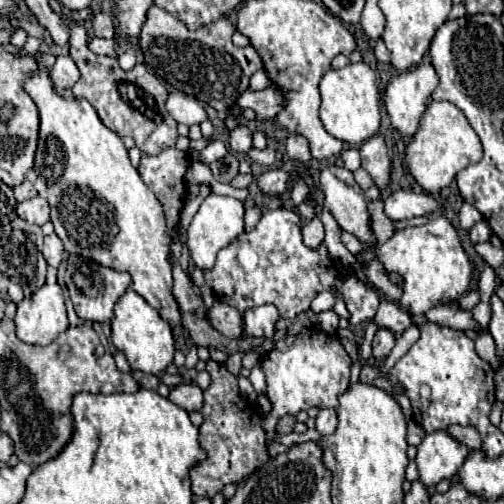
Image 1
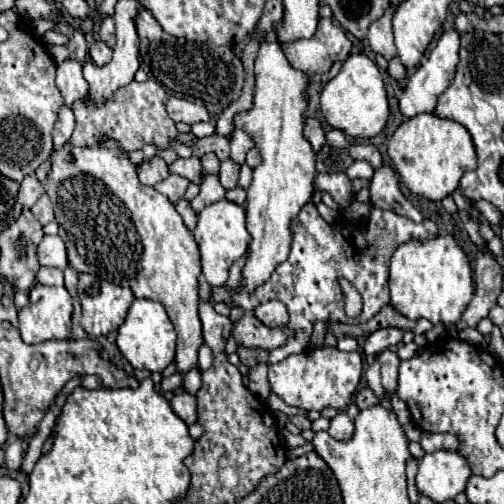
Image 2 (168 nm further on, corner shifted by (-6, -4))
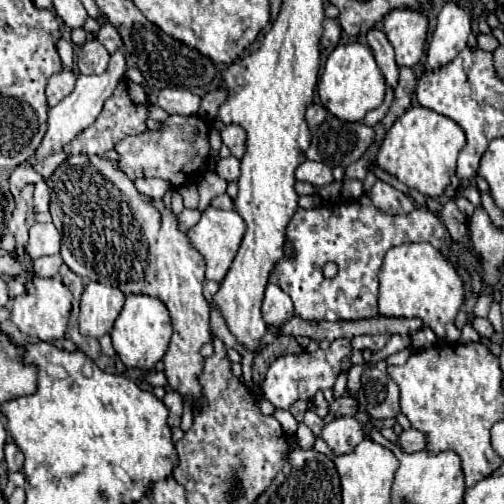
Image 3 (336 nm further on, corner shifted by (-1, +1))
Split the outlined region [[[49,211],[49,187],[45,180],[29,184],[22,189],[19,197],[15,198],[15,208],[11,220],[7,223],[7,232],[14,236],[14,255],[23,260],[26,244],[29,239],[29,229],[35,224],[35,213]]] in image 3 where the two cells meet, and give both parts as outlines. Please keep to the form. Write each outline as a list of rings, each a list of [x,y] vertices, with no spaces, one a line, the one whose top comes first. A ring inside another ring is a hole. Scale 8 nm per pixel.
[[[45,180],[33,184],[33,209],[36,214],[49,211],[49,187]]]
[[[33,184],[27,185],[19,197],[15,198],[15,208],[11,220],[7,223],[7,232],[14,236],[14,255],[23,260],[26,253],[26,244],[29,239],[29,229],[35,224],[35,211],[33,209]]]

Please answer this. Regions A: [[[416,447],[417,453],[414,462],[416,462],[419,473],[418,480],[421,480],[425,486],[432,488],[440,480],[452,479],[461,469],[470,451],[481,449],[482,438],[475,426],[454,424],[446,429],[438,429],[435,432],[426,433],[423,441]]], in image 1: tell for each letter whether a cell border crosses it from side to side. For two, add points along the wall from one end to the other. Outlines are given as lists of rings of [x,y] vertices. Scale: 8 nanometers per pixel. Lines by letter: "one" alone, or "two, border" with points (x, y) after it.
A: two, border (446, 428), (446, 431), (460, 441), (469, 451)

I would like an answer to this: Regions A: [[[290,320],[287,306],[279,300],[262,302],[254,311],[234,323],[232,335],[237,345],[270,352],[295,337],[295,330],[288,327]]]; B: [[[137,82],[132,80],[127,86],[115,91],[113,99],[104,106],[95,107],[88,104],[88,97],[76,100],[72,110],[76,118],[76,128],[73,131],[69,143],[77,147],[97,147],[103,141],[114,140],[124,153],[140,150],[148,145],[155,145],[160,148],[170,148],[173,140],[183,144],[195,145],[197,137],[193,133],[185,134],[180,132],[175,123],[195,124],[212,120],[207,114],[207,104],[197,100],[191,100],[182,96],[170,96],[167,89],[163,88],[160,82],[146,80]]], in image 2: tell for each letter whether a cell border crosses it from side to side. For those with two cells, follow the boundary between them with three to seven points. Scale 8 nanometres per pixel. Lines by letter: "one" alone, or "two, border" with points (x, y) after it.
A: two, border (254, 311), (254, 315), (266, 325), (271, 327), (287, 325)
B: two, border (170, 96), (167, 99), (165, 111), (175, 122)

